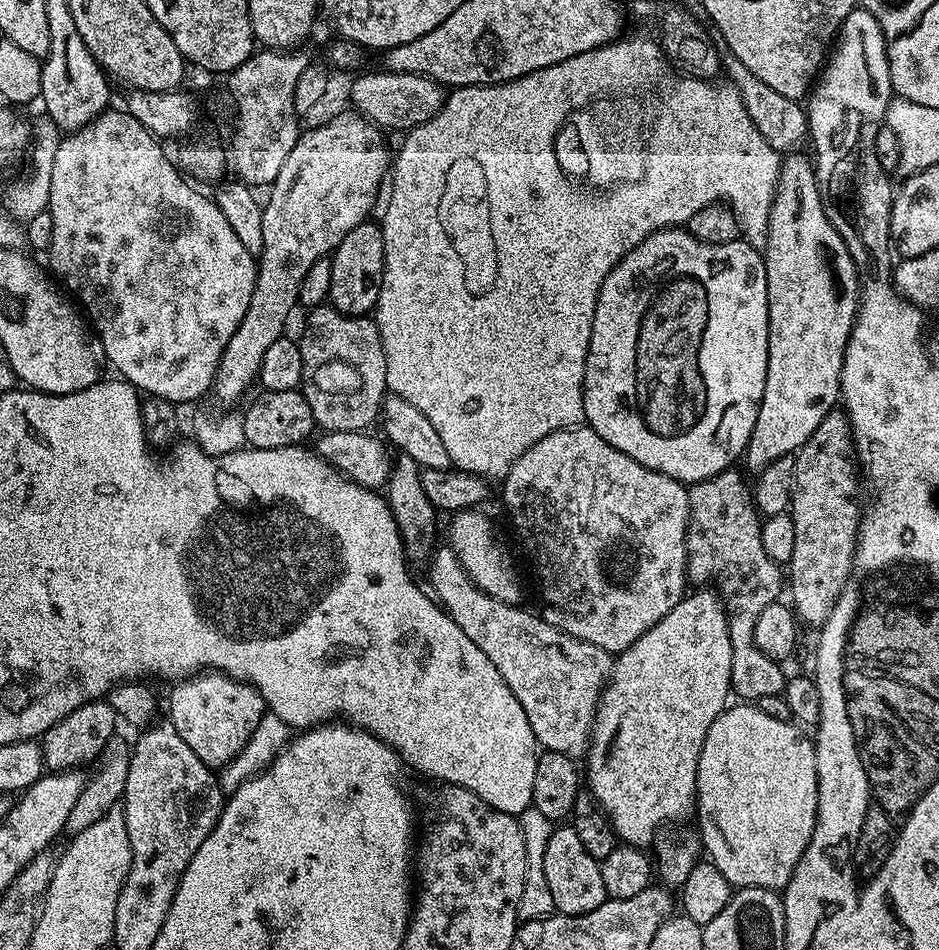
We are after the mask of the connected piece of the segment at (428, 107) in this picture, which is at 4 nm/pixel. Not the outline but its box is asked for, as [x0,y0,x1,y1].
[351,71,445,130]

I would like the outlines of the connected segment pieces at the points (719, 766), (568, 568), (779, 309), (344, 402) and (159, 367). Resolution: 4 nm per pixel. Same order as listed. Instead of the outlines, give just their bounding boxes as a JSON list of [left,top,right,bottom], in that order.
[[694,703,818,890],[503,426,690,654],[746,155,861,474],[298,306,388,432],[46,110,258,406]]

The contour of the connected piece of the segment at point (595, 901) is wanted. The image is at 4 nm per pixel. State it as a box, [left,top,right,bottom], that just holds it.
[544,826,609,915]

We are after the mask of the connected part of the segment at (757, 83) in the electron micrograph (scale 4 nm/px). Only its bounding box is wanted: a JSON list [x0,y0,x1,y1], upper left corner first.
[713,36,810,154]

